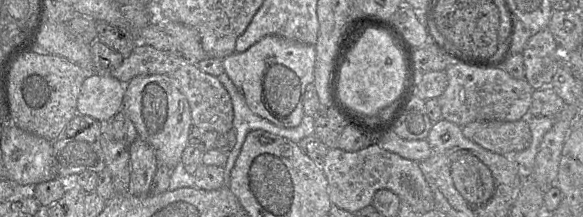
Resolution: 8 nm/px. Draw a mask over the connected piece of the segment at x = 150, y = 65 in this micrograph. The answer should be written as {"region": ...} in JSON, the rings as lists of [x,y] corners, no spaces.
{"region":[[[136,44],[129,56],[110,75],[123,84],[140,75],[159,74],[167,76],[186,97],[192,118],[192,126],[203,132],[215,131],[225,134],[233,128],[233,106],[229,94],[217,77],[208,75],[197,68],[179,53],[166,53],[146,44]]]}

